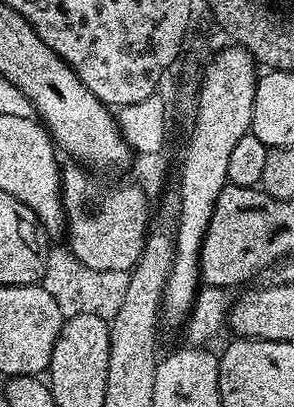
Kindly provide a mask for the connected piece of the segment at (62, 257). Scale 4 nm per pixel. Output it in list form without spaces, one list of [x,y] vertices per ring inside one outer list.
[[[51,247],[46,260],[46,268],[40,284],[46,288],[46,292],[54,297],[58,308],[67,318],[76,315],[98,315],[109,322],[117,314],[125,299],[128,286],[127,271],[124,272],[98,272],[97,269],[86,267],[63,247]]]

